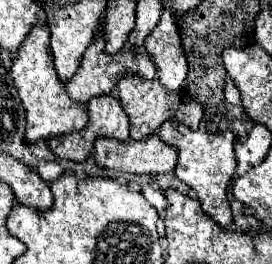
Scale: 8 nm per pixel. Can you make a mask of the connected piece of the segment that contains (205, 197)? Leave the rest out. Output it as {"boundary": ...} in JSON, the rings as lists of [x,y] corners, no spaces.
{"boundary":[[[168,119],[162,123],[162,127],[156,131],[156,135],[174,145],[178,149],[178,163],[176,163],[176,177],[184,181],[188,187],[196,189],[198,199],[202,203],[202,211],[212,217],[220,227],[232,225],[232,211],[230,201],[226,195],[228,183],[234,177],[236,169],[236,157],[234,157],[234,133],[232,131],[192,131],[184,123],[178,123],[174,119]]]}

